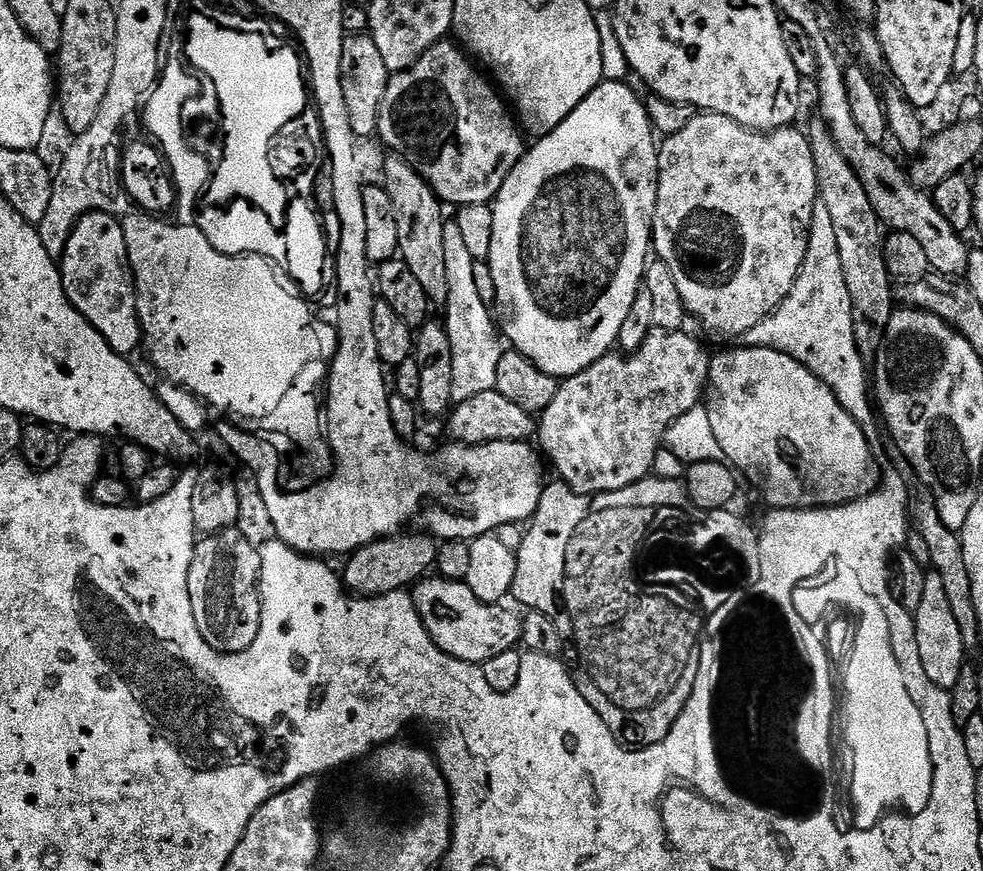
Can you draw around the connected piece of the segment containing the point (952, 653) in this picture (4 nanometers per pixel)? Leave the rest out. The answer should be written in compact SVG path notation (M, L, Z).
M929 571L922 586L922 602L914 613L916 622L916 641L918 642L918 658L922 658L922 670L926 670L926 678L939 688L955 689L960 675L964 672L964 655L966 649L962 642L962 630L958 630L958 622L954 619L954 610L942 578L937 572Z

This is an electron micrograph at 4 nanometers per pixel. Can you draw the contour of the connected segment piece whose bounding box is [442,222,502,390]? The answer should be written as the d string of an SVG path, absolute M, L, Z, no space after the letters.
M455 222L445 223L444 237L446 238L446 278L450 281L450 294L446 305L448 317L443 317L442 323L450 338L454 370L457 374L480 372L480 376L473 378L471 387L476 390L492 390L496 386L502 336L493 313L492 316L488 313L488 304L480 293L479 282L476 281L478 262L470 254L470 250L466 250L466 242L462 242L462 234L458 231Z

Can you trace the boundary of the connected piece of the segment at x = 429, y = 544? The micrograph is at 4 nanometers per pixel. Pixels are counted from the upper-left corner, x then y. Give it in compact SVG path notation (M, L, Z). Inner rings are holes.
M419 531L407 532L385 536L383 540L376 540L351 553L347 557L348 565L344 572L342 568L345 589L361 598L385 596L407 589L425 579L433 571L436 562L437 541Z

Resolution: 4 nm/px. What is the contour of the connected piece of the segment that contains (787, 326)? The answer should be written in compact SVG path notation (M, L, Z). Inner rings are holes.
M817 203L814 206L814 214L810 222L810 230L808 231L808 249L806 250L806 258L802 270L798 274L798 278L794 282L794 286L790 290L790 294L786 294L786 298L779 304L776 309L769 314L762 322L758 322L758 326L754 326L754 330L746 330L746 334L742 337L742 344L745 348L777 348L782 354L786 354L790 358L794 358L802 366L806 366L811 370L830 391L838 398L838 402L845 408L847 412L852 415L854 422L858 422L861 428L865 430L872 430L875 426L876 420L878 424L878 416L874 411L874 402L870 397L870 374L864 370L866 368L866 361L858 354L858 346L854 342L854 314L850 306L850 290L846 290L846 278L842 278L842 258L838 258L838 242L834 235L834 226L830 219L830 214L826 211L826 206L822 203Z

